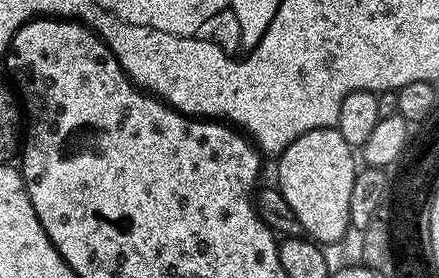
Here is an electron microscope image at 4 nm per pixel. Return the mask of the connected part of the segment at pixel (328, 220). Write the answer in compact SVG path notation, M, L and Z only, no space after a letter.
M334 127L310 131L298 139L294 139L294 143L290 143L290 147L286 147L284 152L279 154L278 161L280 161L280 166L277 167L276 173L280 176L280 182L278 182L280 194L286 199L286 203L290 203L294 215L298 215L304 233L324 247L329 247L328 245L342 240L347 233L350 233L352 223L350 191L354 191L354 179L358 172L358 164L356 165L358 157L353 146L348 145L346 139L342 139L340 132Z

